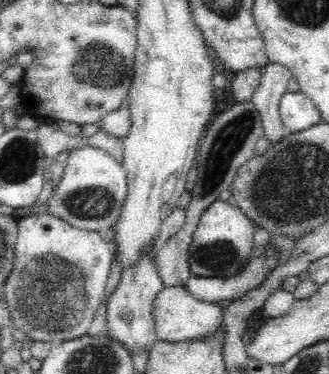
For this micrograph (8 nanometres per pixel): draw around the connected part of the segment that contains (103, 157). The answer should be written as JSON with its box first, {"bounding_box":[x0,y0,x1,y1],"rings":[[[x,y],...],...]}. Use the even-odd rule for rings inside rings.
{"bounding_box":[46,145,127,233],"rings":[[[87,145],[70,152],[63,178],[53,187],[53,194],[47,200],[46,212],[75,228],[103,233],[119,220],[125,194],[127,173],[123,165],[102,148]]]}

